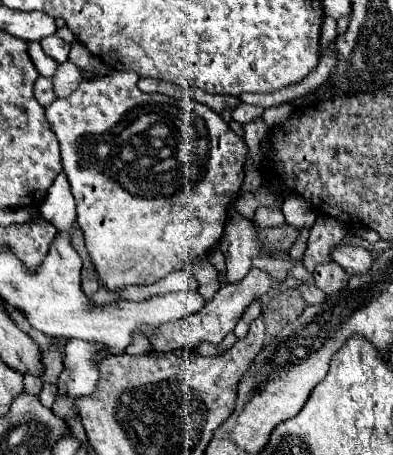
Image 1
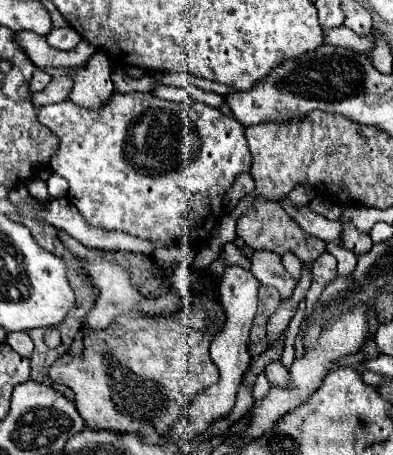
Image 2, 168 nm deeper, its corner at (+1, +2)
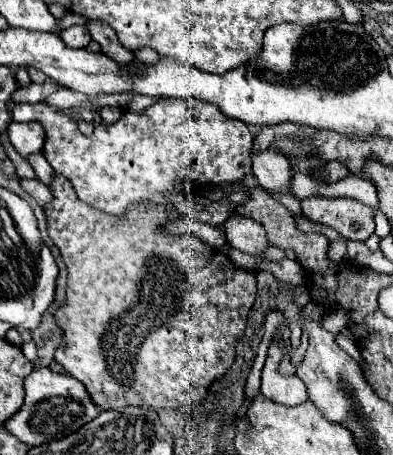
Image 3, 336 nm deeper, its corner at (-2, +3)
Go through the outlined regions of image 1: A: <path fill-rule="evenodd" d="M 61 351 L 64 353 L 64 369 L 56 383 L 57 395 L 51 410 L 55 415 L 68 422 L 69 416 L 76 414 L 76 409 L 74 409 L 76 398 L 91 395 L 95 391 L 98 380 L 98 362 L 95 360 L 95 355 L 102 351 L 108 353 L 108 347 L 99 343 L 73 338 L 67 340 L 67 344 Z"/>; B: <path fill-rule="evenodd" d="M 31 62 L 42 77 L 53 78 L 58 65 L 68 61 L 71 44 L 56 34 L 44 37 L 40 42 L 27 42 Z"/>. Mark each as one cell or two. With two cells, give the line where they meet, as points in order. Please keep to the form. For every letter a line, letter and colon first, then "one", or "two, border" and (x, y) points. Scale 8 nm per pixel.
A: one
B: two, border (40, 42), (42, 50), (59, 63)

